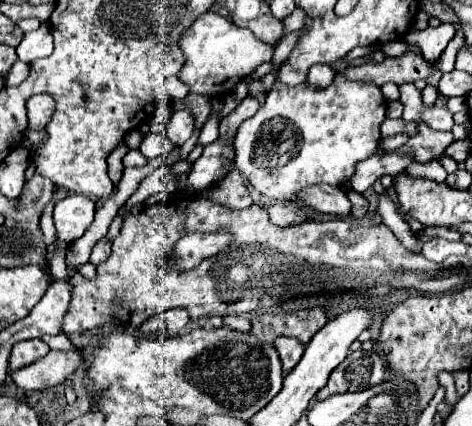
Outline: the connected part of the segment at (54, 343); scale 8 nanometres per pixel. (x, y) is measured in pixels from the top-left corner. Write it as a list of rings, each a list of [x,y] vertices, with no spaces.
[[[57,334],[57,336],[45,336],[45,338],[43,338],[43,342],[45,342],[45,344],[47,344],[51,350],[59,350],[63,352],[77,350],[77,348],[71,344],[71,340],[69,340],[65,334]]]

